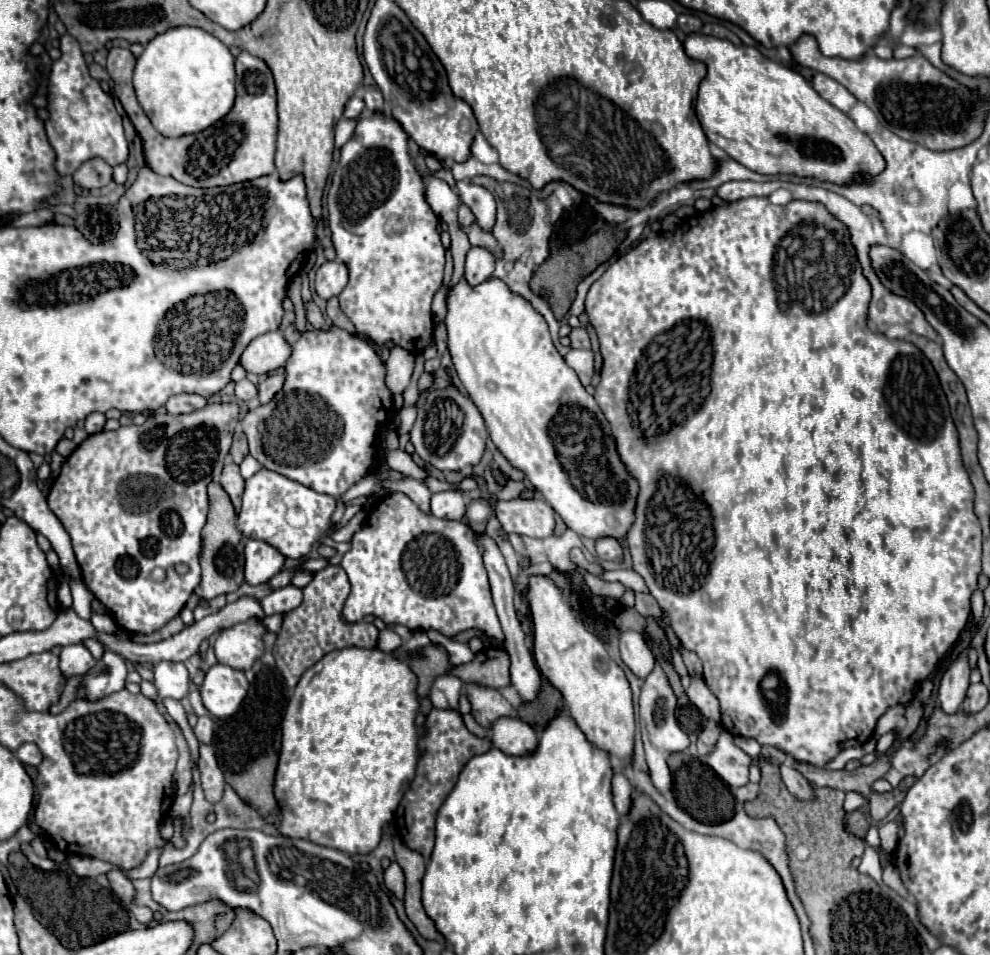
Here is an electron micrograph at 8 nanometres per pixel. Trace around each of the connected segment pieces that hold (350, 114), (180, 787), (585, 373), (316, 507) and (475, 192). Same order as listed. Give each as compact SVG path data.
M356 94L356 96L352 96L350 102L346 104L346 108L344 108L344 118L354 120L354 118L358 118L362 112L364 112L364 102L362 102L362 98Z
M170 722L170 726L174 728L176 734L176 744L180 750L180 758L178 758L178 766L174 772L174 788L178 796L184 796L192 784L192 766L190 766L190 754L188 754L188 744L184 740L184 734L180 730L180 726L176 722Z
M570 350L564 356L564 360L578 374L580 382L584 386L588 386L592 376L594 376L594 354L592 354L592 350Z
M258 470L246 480L242 510L238 514L238 530L248 538L266 540L278 548L286 558L306 558L312 544L330 528L330 516L336 508L336 500L328 494L318 494L308 486L302 486L278 472Z
M458 182L456 184L458 188L458 196L460 200L472 210L472 214L476 216L476 222L478 226L484 230L484 232L492 232L494 228L494 218L496 218L496 202L492 198L492 194L482 188L482 186L476 186L472 182Z

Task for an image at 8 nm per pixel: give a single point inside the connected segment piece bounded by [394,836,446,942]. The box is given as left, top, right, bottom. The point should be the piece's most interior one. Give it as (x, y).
(411, 862)

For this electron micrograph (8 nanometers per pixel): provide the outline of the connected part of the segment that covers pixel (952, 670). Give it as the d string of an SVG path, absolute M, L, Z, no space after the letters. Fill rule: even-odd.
M960 654L942 676L938 688L938 704L946 714L956 714L960 710L966 690L970 686L968 678L970 678L968 658L966 654Z

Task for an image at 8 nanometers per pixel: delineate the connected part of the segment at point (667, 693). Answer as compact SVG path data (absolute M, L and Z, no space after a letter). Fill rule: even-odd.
M656 662L652 674L648 676L648 680L642 686L642 694L640 694L640 726L642 726L642 742L644 742L644 750L646 750L646 762L650 768L650 778L652 784L658 792L668 792L670 790L670 778L672 772L666 764L668 756L672 752L682 752L684 746L690 744L688 734L680 730L678 722L676 722L676 696L666 680L666 674L662 672L660 664Z

